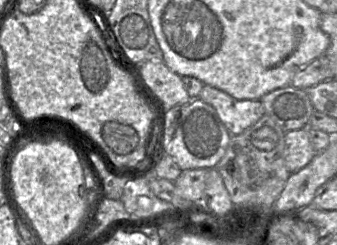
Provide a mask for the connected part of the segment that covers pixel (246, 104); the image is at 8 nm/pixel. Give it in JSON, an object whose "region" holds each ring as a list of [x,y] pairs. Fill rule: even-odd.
{"region":[[[203,85],[199,98],[216,110],[231,135],[242,133],[265,114],[261,100],[238,100],[210,85]]]}

